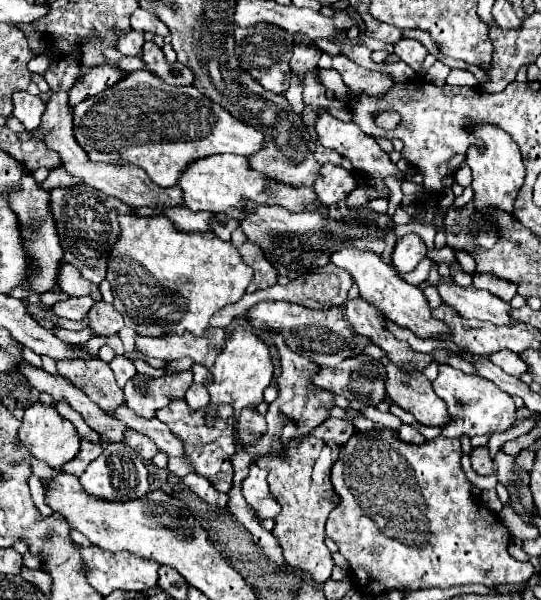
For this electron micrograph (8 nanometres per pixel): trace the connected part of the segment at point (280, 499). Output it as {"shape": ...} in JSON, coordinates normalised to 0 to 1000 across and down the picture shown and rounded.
{"shape":[[[571,722],[560,728],[530,732],[519,755],[501,752],[497,758],[482,758],[482,765],[471,765],[479,778],[497,785],[494,792],[497,812],[512,838],[519,842],[519,855],[508,862],[505,892],[523,912],[527,935],[538,945],[556,948],[582,972],[601,972],[612,962],[612,948],[619,942],[612,932],[612,918],[604,915],[597,898],[601,898],[601,868],[627,838],[627,828],[608,802],[612,778],[625,762],[623,738],[601,738],[597,732],[582,732]]]}

